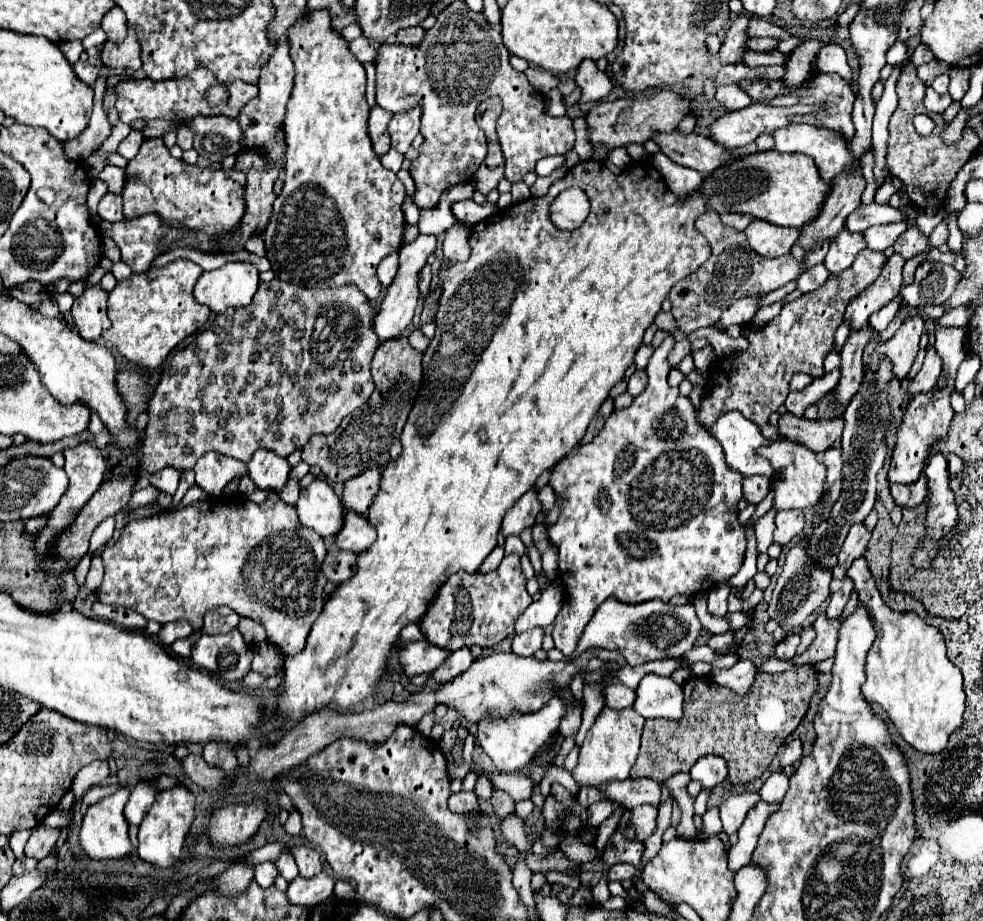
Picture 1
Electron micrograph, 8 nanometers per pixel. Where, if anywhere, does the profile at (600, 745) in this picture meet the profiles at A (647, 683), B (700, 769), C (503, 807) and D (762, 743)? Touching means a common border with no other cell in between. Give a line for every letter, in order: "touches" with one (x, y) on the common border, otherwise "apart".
A: touches (638, 713)
B: apart
C: apart
D: touches (639, 747)

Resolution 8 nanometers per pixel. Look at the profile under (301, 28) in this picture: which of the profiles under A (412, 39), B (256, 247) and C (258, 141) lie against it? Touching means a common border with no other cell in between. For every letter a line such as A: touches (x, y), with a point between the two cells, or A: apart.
A: apart
B: touches (264, 245)
C: touches (288, 99)

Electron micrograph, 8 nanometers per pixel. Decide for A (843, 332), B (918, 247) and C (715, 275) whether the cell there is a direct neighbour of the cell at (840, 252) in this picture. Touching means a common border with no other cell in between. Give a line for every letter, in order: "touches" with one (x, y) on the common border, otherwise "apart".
A: apart
B: apart
C: touches (826, 250)

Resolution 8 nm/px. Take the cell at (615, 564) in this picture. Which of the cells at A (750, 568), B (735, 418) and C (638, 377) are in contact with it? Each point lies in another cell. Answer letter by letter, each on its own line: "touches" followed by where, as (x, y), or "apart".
A: touches (744, 552)
B: touches (724, 456)
C: touches (647, 383)

